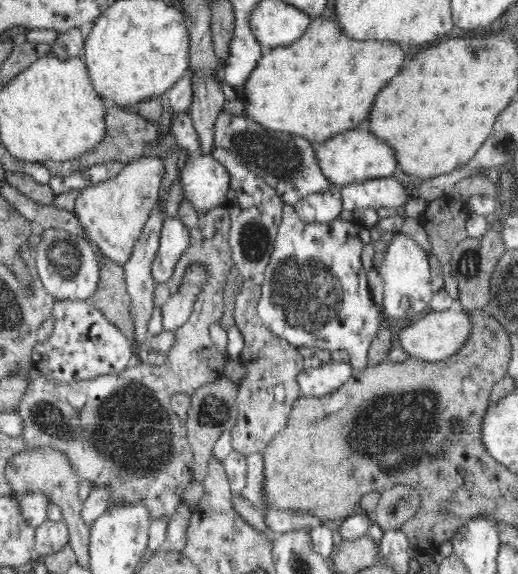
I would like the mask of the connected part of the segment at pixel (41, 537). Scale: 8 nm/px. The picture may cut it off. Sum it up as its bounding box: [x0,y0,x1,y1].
[34,518,69,557]

